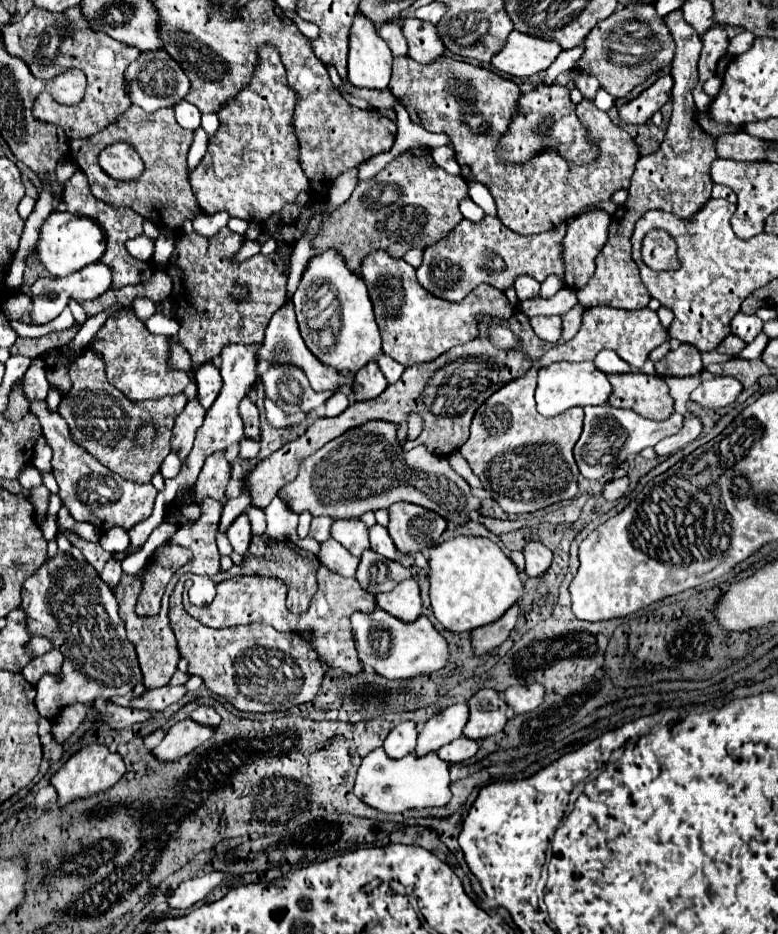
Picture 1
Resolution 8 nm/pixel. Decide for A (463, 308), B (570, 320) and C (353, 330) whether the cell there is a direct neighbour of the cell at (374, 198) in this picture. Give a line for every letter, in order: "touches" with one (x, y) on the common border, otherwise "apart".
A: touches (382, 251)
B: apart
C: touches (338, 255)

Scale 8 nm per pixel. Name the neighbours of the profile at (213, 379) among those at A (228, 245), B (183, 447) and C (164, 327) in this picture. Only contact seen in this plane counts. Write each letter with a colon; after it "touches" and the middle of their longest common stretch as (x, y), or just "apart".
A: touches (203, 364)
B: touches (200, 404)
C: apart

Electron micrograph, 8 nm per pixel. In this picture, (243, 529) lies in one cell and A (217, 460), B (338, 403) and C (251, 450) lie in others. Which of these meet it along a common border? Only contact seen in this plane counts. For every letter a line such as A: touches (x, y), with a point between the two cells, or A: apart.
A: apart
B: apart
C: apart

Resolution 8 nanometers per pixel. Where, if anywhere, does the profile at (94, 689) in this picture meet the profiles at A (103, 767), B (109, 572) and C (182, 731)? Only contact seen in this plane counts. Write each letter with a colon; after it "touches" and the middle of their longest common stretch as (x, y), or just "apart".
A: apart
B: touches (104, 582)
C: apart

